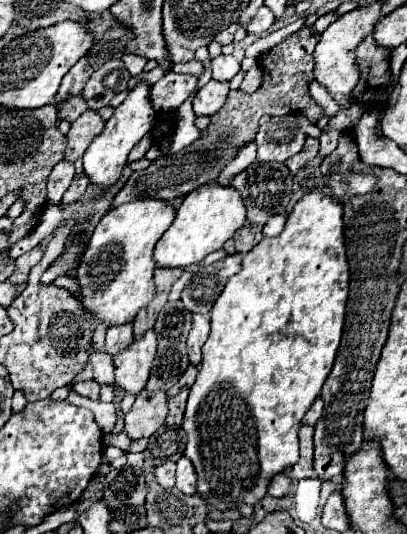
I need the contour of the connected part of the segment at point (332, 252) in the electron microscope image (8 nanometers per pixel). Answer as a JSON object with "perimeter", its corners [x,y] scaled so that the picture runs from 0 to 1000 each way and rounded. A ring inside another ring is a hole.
{"perimeter":[[[769,360],[744,367],[720,397],[705,404],[700,427],[686,442],[676,446],[651,446],[641,449],[617,472],[597,479],[597,502],[587,513],[568,517],[543,547],[543,554],[528,562],[514,596],[518,596],[518,622],[509,640],[499,644],[499,674],[489,682],[489,704],[474,715],[464,730],[464,749],[455,764],[455,783],[450,783],[450,805],[459,813],[459,831],[455,831],[455,854],[474,865],[479,884],[484,884],[484,925],[499,933],[509,948],[523,948],[543,959],[568,955],[568,951],[592,951],[597,944],[627,948],[651,925],[656,910],[700,876],[730,869],[735,861],[735,828],[730,828],[730,809],[740,801],[740,783],[749,772],[764,764],[774,745],[789,734],[789,723],[799,708],[808,704],[818,689],[818,674],[838,640],[838,622],[843,622],[843,599],[848,599],[848,566],[857,551],[857,498],[853,498],[853,479],[848,479],[848,453],[843,453],[843,390],[833,378],[818,371]]]}

